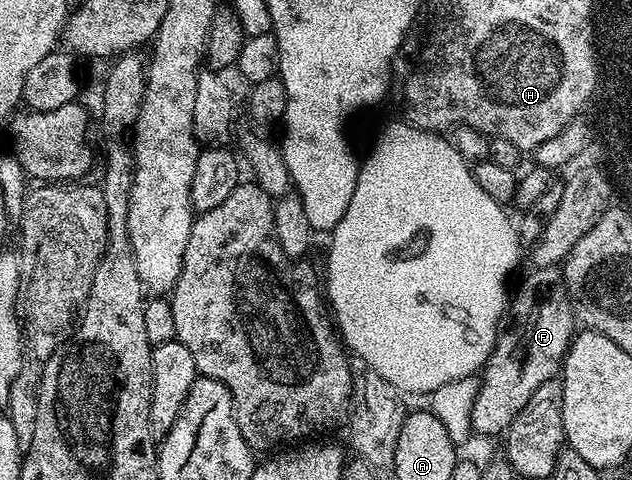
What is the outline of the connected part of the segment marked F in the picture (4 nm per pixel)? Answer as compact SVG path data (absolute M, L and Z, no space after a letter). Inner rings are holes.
M560 266L538 267L530 270L530 275L521 283L517 292L512 292L511 302L507 307L507 318L502 322L493 352L480 372L478 395L475 397L474 409L471 411L472 430L477 435L497 435L508 431L509 426L519 417L523 405L535 397L535 389L543 381L558 378L565 362L565 354L573 343L575 334L575 316L573 306L569 303L569 294L565 291L565 277Z

